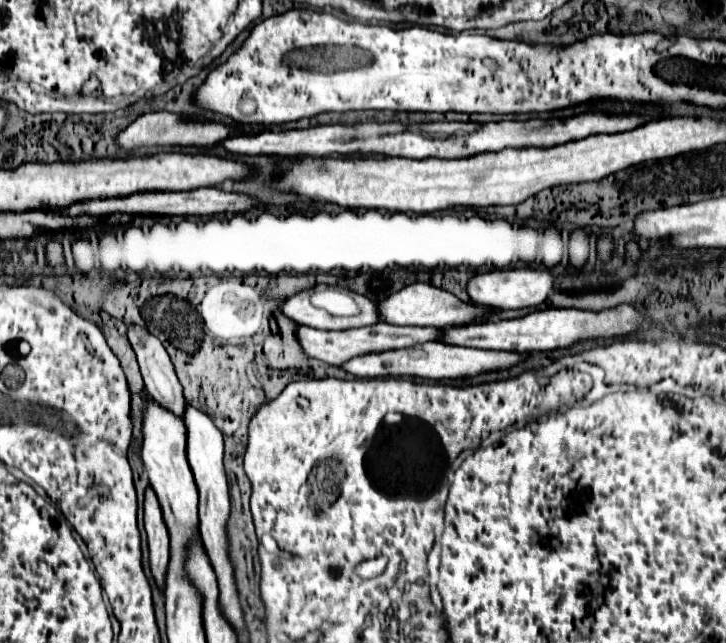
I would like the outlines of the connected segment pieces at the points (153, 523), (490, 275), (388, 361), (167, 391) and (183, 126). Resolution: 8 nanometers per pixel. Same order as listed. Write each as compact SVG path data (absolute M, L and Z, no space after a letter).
M153 488L145 492L145 532L149 540L149 566L155 578L159 592L165 590L165 574L169 566L169 532L161 516L161 506L157 504L157 496Z
M521 266L521 268L507 268L507 270L491 270L485 274L475 274L467 286L469 296L483 306L493 306L493 308L529 308L529 306L539 306L541 302L547 300L549 292L553 290L553 280L555 276L547 268L531 268L531 266Z
M443 342L429 344L413 344L413 348L375 352L369 356L357 356L347 360L341 368L357 378L377 378L377 376L419 376L429 380L445 380L445 378L469 378L489 370L503 370L521 360L517 352L497 352L497 350L477 350L463 346L449 346Z
M137 324L127 326L127 336L131 348L137 354L141 376L145 380L145 390L149 392L149 396L163 408L175 412L177 416L183 416L183 388L177 380L177 374L163 344L151 332L145 332Z
M151 112L139 116L133 124L129 124L123 132L117 134L115 142L123 150L135 150L135 148L149 148L149 146L213 146L235 132L223 124L217 122L199 122L199 120L189 120L179 114L169 114L169 112Z

